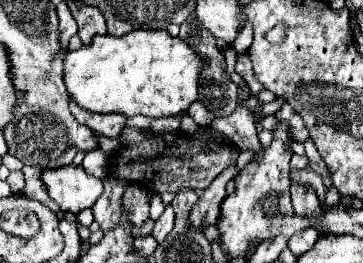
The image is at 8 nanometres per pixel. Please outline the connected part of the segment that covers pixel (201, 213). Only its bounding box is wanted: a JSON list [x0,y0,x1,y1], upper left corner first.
[189,166,237,232]

